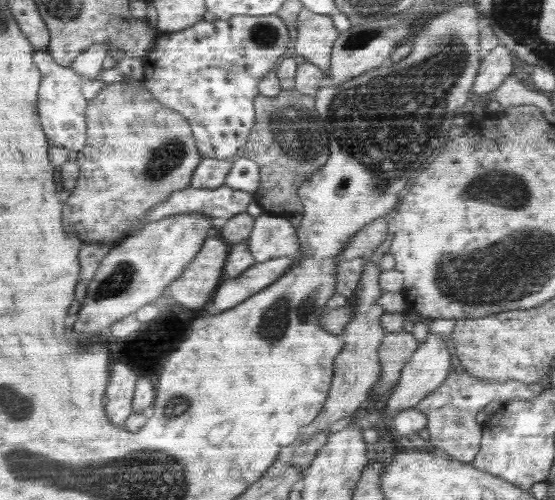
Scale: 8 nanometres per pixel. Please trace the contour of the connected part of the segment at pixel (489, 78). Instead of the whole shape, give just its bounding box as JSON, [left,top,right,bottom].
[474,44,514,97]

